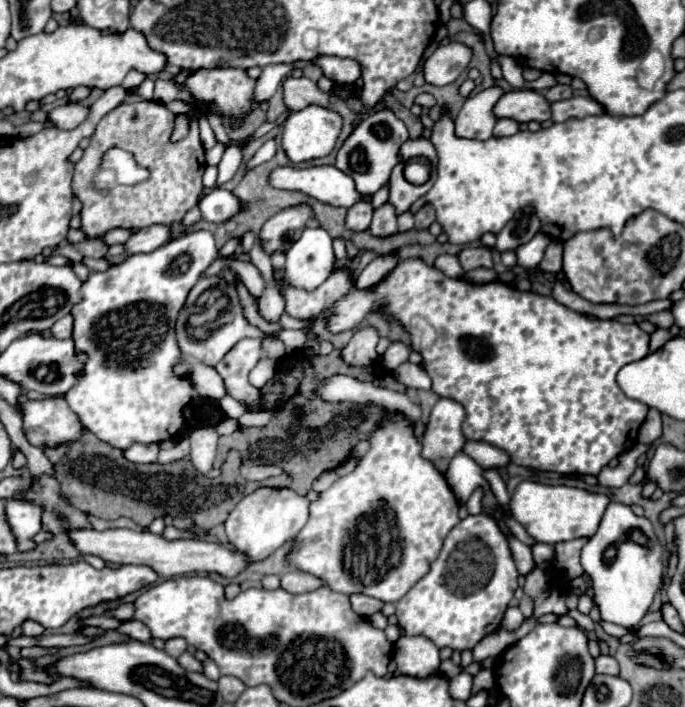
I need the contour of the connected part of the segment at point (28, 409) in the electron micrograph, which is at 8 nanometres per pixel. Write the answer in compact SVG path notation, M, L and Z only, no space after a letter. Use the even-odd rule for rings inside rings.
M21 394L17 398L17 410L23 416L23 432L31 446L57 448L77 442L85 432L79 416L67 406L63 396L31 400Z

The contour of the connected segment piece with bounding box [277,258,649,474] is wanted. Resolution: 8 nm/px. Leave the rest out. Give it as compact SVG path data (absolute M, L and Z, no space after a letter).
M407 258L401 260L379 284L371 286L371 288L357 288L355 286L355 278L353 272L349 268L335 268L331 272L331 276L315 290L305 290L305 288L297 288L293 286L287 278L277 280L277 290L285 300L285 312L293 318L305 318L311 322L317 322L321 316L325 318L325 328L331 334L341 334L347 330L357 328L365 316L369 312L383 312L385 316L389 316L393 322L399 322L411 336L411 348L415 352L419 352L423 356L423 368L429 374L429 378L433 380L431 390L441 396L441 398L451 398L455 402L459 402L465 412L465 424L463 424L463 434L467 440L483 440L491 446L497 446L501 450L505 450L511 458L511 462L519 464L519 466L531 466L537 470L549 470L549 472L581 472L581 474L597 474L603 466L607 466L613 456L617 458L621 452L629 450L635 446L637 442L637 430L641 426L641 422L647 416L647 406L627 398L621 388L615 382L615 374L617 368L621 368L621 364L627 364L629 360L639 360L641 356L645 356L645 352L649 352L649 334L643 332L637 324L621 324L615 320L589 320L585 316L581 316L579 312L573 312L571 308L565 308L563 304L559 304L555 298L549 296L541 296L535 292L519 292L517 288L511 288L503 282L487 282L487 284L475 284L469 282L465 278L449 278L445 276L441 270L437 270L435 266L427 266L421 258Z

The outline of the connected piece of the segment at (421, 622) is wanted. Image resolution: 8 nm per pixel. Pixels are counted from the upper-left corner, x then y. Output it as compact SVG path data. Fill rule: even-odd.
M477 514L477 516L467 516L461 520L445 538L445 544L441 548L441 554L433 562L433 568L427 576L423 576L399 602L397 602L397 618L399 618L399 628L407 636L417 636L423 634L429 640L435 642L437 648L453 648L453 650L465 650L473 648L481 638L487 634L495 632L501 624L503 612L509 606L509 600L513 598L517 584L519 582L519 572L513 560L513 550L509 546L509 538L503 534L499 528L497 520L489 514Z

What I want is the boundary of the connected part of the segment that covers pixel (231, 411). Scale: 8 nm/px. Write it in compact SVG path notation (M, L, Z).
M225 396L225 400L219 400L223 412L229 416L229 418L241 418L245 414L245 406L237 400L233 400L231 396Z

